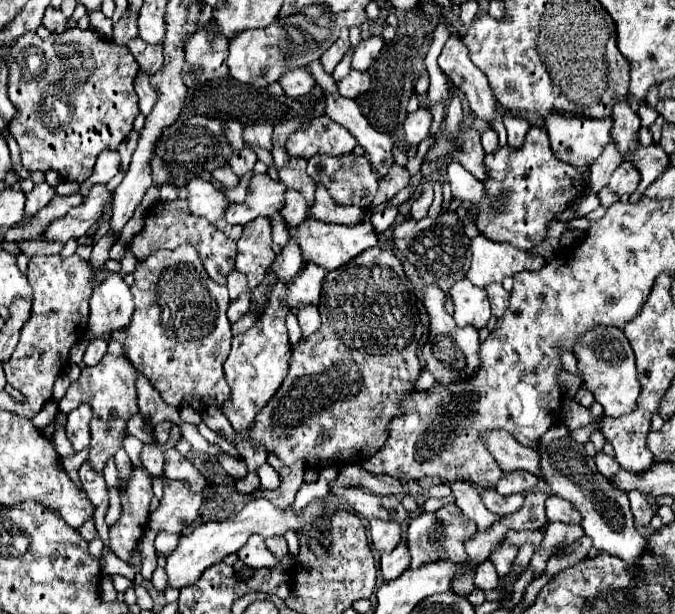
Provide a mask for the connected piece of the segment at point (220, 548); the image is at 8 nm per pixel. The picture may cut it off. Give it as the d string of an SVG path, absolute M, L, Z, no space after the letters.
M257 497L257 499L249 501L235 517L229 517L225 521L211 521L201 527L195 527L189 535L183 535L179 539L179 547L175 549L173 555L167 557L165 569L169 575L169 585L185 587L185 585L195 583L207 567L219 563L223 557L227 557L231 553L237 553L253 533L263 535L263 537L281 537L281 535L285 535L287 529L293 529L295 535L299 535L299 531L305 525L315 525L323 517L323 509L325 509L323 501L313 501L299 515L295 515L293 509L281 511L271 501Z

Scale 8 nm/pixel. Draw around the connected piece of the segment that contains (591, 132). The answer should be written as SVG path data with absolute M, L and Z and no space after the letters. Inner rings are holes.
M553 113L545 119L545 127L557 159L577 167L591 165L611 139L611 119L583 119Z

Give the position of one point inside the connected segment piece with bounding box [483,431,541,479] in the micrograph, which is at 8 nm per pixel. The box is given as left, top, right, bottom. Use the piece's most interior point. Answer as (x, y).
(510, 455)

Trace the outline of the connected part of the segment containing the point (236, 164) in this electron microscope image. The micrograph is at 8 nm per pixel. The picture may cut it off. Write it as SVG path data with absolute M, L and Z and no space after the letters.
M241 149L241 151L235 151L231 155L229 165L231 165L231 169L233 169L233 173L237 177L243 177L245 173L249 173L253 169L255 161L257 161L257 157L255 157L255 153L251 149Z

